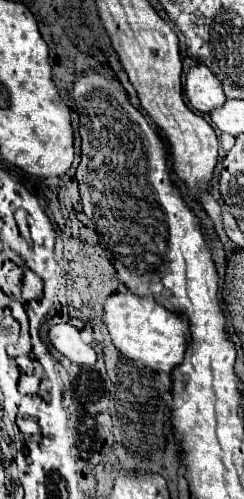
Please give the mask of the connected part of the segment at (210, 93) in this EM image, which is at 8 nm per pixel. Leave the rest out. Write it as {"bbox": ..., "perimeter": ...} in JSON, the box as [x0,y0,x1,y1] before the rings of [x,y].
{"bbox":[185,65,227,113],"perimeter":[[[203,65],[189,69],[185,77],[185,93],[193,109],[199,113],[211,113],[227,101],[221,81],[213,75],[213,71],[209,71],[209,67]]]}

